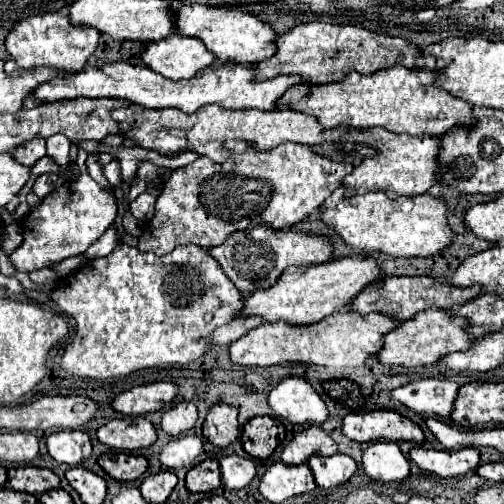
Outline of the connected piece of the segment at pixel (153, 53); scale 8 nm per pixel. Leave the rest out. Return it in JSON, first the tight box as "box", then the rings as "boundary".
{"box":[140,34,214,80],"boundary":[[[170,34],[164,40],[148,42],[140,60],[150,70],[170,80],[192,78],[198,70],[212,64],[214,56],[198,38]]]}

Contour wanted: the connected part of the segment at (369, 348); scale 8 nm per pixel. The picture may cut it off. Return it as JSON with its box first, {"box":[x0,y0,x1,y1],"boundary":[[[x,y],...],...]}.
{"box":[228,314,396,368],"boundary":[[[332,314],[310,326],[290,326],[286,322],[262,324],[236,342],[228,344],[230,360],[242,366],[274,366],[288,362],[304,362],[316,366],[354,368],[362,366],[370,354],[376,354],[382,346],[382,336],[396,326],[396,320],[384,314]]]}

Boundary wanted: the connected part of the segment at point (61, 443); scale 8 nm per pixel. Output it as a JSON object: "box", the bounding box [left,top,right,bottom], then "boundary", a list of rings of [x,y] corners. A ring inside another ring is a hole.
{"box":[46,430,92,466],"boundary":[[[60,430],[46,438],[48,454],[62,464],[78,466],[92,454],[92,442],[82,430]]]}

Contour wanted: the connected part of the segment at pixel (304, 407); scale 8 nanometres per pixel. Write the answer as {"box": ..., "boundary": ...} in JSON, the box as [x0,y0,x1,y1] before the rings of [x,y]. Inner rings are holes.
{"box":[268,378,328,426],"boundary":[[[286,378],[268,394],[268,404],[278,418],[300,426],[320,426],[328,418],[328,408],[304,378]]]}

